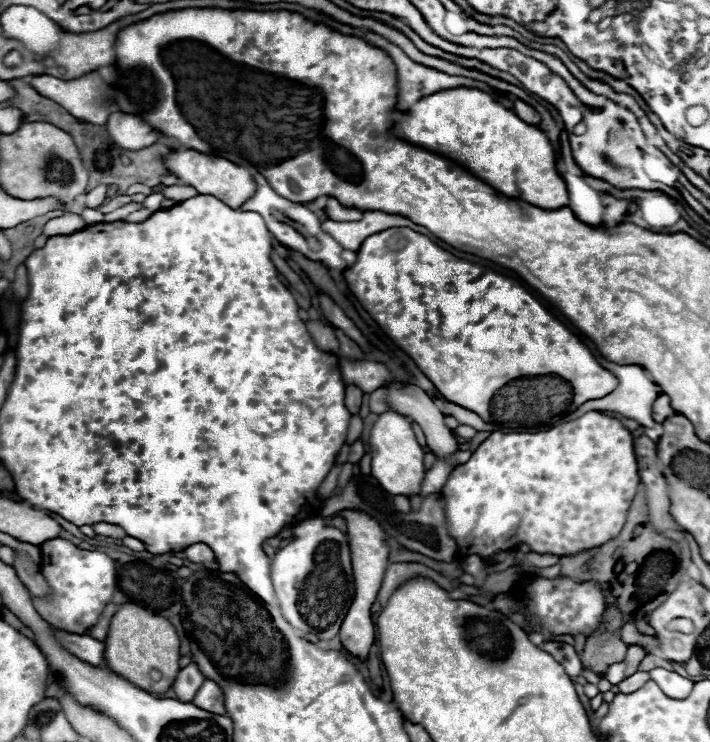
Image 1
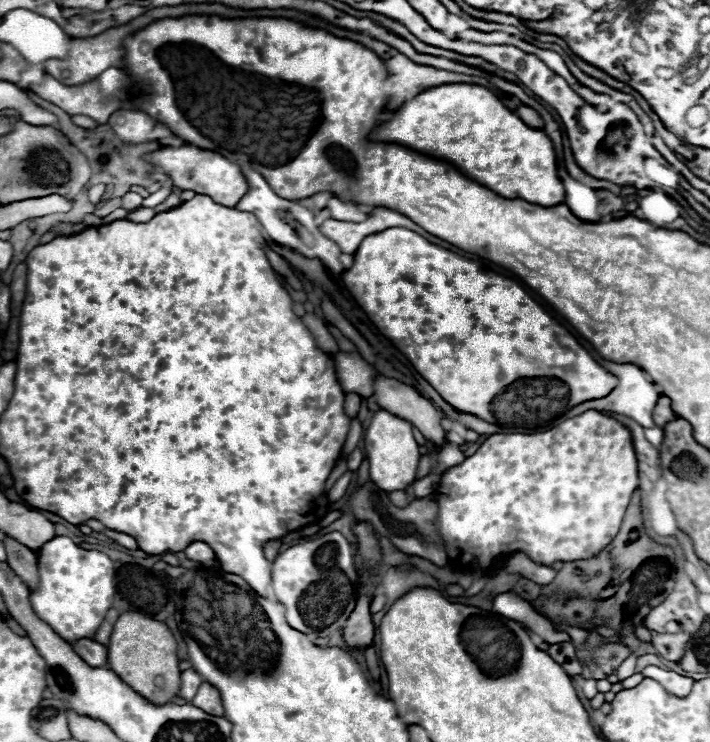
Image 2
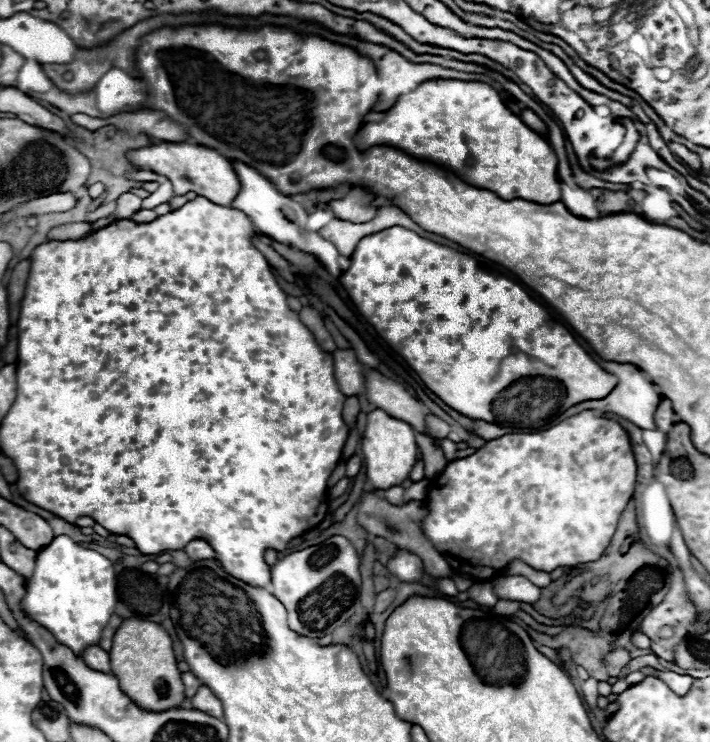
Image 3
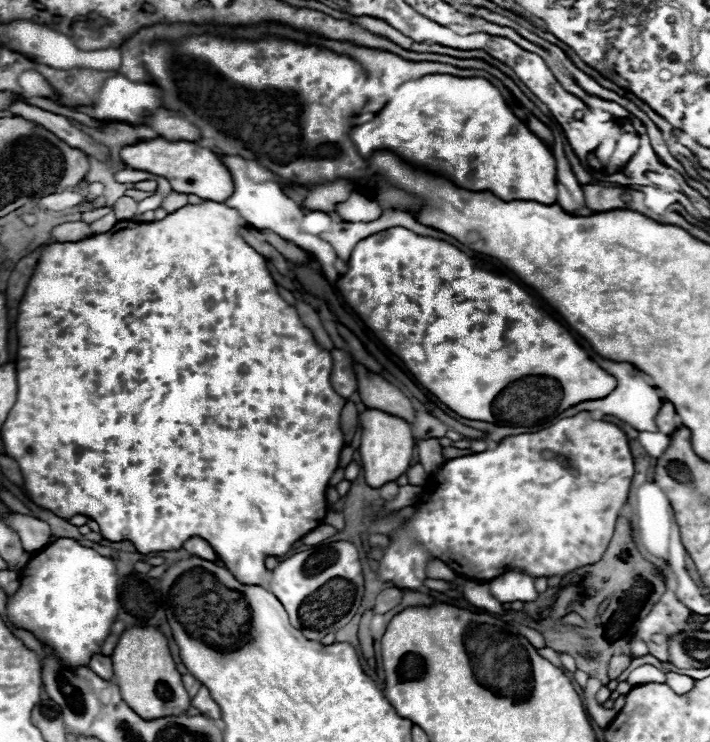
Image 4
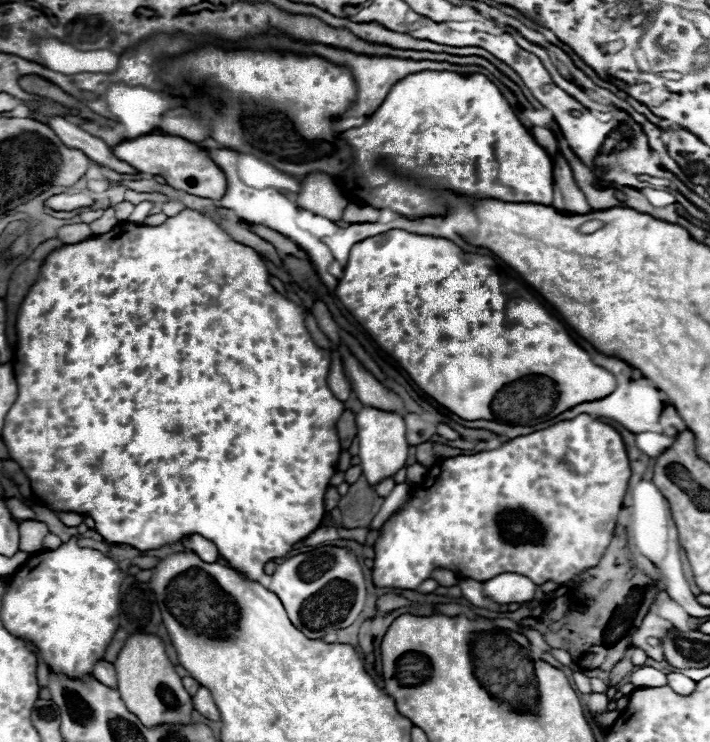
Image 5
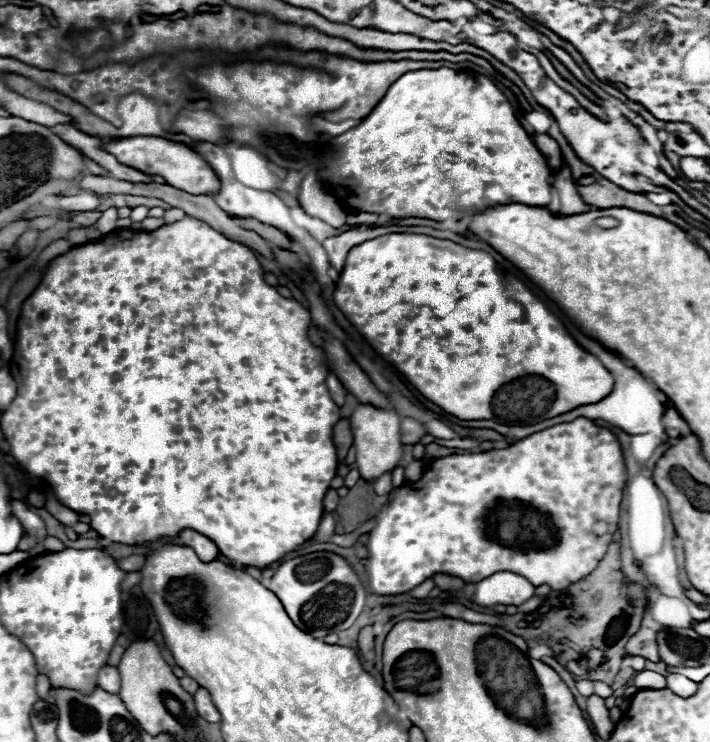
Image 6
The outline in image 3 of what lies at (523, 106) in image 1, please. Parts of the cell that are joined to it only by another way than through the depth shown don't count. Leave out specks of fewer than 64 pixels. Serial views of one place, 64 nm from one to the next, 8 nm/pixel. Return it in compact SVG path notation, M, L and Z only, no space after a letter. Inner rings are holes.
M522 110L522 114L520 114L520 118L522 118L522 122L526 124L526 126L530 126L534 132L538 132L538 134L544 134L544 136L548 136L548 128L546 128L546 124L532 112L532 110Z

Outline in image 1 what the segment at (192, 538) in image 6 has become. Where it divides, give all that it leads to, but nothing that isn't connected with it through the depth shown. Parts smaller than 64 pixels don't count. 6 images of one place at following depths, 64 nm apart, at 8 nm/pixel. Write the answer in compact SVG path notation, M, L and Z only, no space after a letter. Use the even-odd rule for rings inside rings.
M192 544L192 546L188 546L186 550L184 550L184 554L186 554L186 558L190 560L190 562L194 562L194 564L204 564L204 562L212 562L214 560L214 552L210 550L210 546L206 546L206 544Z

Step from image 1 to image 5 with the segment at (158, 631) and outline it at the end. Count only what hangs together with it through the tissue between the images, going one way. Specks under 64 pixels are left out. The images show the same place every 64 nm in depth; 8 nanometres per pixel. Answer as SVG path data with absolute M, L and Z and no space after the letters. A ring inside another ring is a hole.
M136 632L128 636L118 652L114 670L118 676L120 698L144 726L158 726L162 722L190 722L190 714L194 710L192 696L182 686L182 678L174 672L174 664L166 656L164 642L156 634Z

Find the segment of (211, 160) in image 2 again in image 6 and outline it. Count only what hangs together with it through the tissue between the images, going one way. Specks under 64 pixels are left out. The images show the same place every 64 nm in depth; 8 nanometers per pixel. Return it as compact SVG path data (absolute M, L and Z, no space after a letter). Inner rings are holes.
M128 136L114 142L104 142L104 150L116 156L118 162L132 166L144 174L158 174L170 186L178 190L186 190L188 194L212 196L212 194L218 194L220 190L220 178L214 174L212 166L198 152L194 152L182 142L174 142L160 136Z

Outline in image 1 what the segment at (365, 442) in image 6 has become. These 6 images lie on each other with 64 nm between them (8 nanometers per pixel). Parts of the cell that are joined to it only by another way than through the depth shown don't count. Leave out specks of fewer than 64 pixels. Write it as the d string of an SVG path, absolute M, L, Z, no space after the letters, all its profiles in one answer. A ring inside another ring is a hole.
M384 412L378 416L378 422L370 434L370 452L372 452L372 476L380 482L380 486L390 494L402 496L418 496L426 470L424 470L424 448L418 444L412 424L406 416L396 412Z

